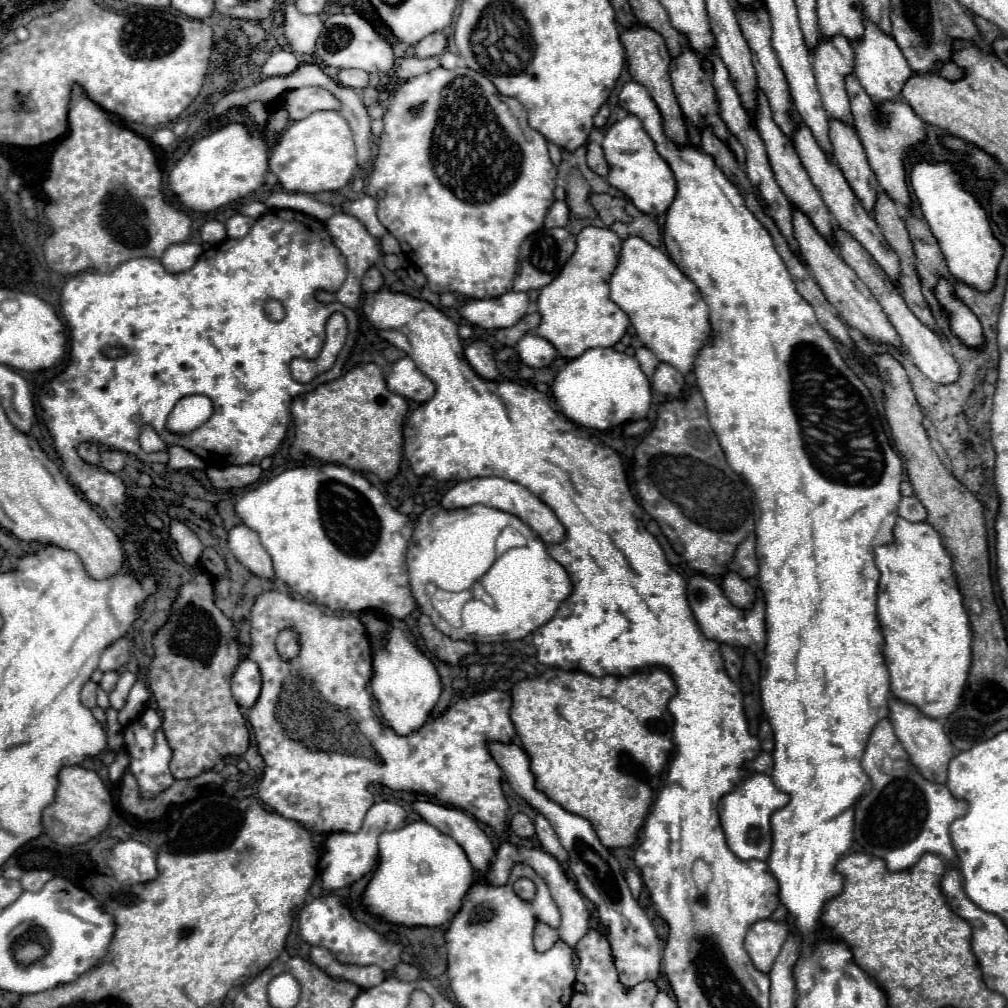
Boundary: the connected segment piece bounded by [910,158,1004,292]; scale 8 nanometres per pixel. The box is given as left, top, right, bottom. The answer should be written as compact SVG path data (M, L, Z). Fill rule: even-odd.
M920 158L910 170L910 186L916 200L920 202L924 220L928 222L934 238L942 248L946 266L950 268L954 280L970 284L980 292L990 292L990 288L994 288L996 270L1002 260L1004 246L994 236L988 214L982 208L978 196L962 186L962 176L958 174L958 170L954 170L952 162L934 164Z

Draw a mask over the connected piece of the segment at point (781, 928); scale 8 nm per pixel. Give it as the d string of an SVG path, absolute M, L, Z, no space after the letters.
M772 918L758 920L750 926L746 934L746 950L758 970L770 972L786 936L788 936L788 924L776 922Z

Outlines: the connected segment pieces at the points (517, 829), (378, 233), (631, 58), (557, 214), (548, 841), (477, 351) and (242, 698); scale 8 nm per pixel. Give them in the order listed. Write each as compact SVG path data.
M514 814L514 818L512 818L512 822L510 822L510 830L514 832L514 834L518 834L518 836L522 836L522 838L528 838L528 836L532 836L534 834L534 824L532 824L532 820L526 816L526 814Z
M362 196L362 198L356 198L354 202L350 202L348 206L344 206L344 212L362 220L362 224L368 228L368 232L372 236L382 238L386 234L386 228L380 224L380 220L376 216L376 206L378 206L378 198Z
M636 22L632 28L626 28L624 32L620 32L620 42L622 42L624 50L626 50L630 76L634 78L634 82L642 84L652 94L654 102L658 104L658 108L662 112L666 134L680 146L688 144L688 134L686 134L686 126L684 126L684 120L682 120L682 110L678 106L678 100L676 100L674 92L672 92L672 82L670 82L670 74L668 74L672 56L670 56L668 48L666 48L664 38L656 30L646 28L640 22Z
M554 202L546 214L544 228L556 228L556 226L566 226L568 224L568 206L566 202Z
M538 814L536 820L534 820L534 824L536 824L536 836L538 836L542 848L544 848L548 854L552 854L556 860L566 862L566 860L568 860L568 852L562 848L560 840L558 840L554 828L548 824L548 820L546 820L542 814Z
M472 342L464 348L464 356L468 360L468 364L472 366L472 370L484 378L484 380L498 380L498 370L496 370L496 362L494 356L490 354L492 348L486 342Z
M242 660L232 676L232 694L242 708L252 708L260 696L262 676L258 664L252 660Z

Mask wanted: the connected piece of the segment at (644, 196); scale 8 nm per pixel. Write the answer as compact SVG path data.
M626 116L624 120L616 122L608 128L602 148L610 166L610 174L606 178L608 184L626 194L640 212L654 218L666 214L676 196L676 180L666 160L656 152L654 142L644 132L642 122L636 116Z

